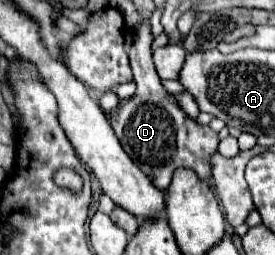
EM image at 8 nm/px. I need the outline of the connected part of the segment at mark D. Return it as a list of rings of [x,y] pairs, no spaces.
[[[141,19],[135,27],[133,45],[129,47],[129,63],[133,69],[133,79],[137,83],[137,93],[131,99],[121,101],[117,111],[111,111],[111,127],[127,155],[163,193],[171,185],[173,173],[179,167],[193,169],[201,181],[211,183],[211,155],[217,151],[219,137],[209,127],[201,127],[193,119],[189,119],[175,103],[173,95],[163,89],[151,59],[151,43],[151,25],[149,21]]]

